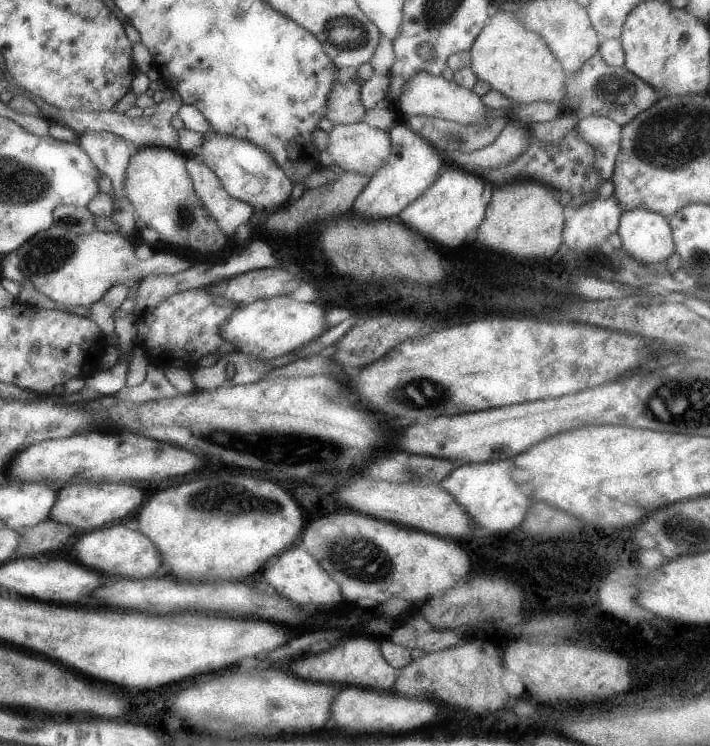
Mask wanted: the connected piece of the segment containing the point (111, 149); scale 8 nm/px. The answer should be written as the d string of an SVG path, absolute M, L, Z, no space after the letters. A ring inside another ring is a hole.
M105 131L85 132L81 134L77 143L91 159L95 168L111 180L112 192L109 196L111 196L113 206L133 213L132 204L129 204L127 196L123 194L125 168L131 156L125 139Z

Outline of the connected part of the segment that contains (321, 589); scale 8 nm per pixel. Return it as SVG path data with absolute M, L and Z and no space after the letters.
M294 546L286 549L275 558L268 561L265 568L262 570L257 580L265 580L274 590L274 593L288 599L290 602L295 602L299 606L315 606L321 607L335 607L342 600L340 588L338 585L329 578L319 566L318 561L313 559L303 548Z

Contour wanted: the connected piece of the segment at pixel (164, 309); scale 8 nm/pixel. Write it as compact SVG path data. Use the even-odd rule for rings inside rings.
M205 288L177 292L165 298L157 308L135 318L137 336L135 345L139 346L150 364L165 367L179 367L193 370L202 355L215 354L217 357L232 353L233 344L225 342L220 326L229 318L236 307Z

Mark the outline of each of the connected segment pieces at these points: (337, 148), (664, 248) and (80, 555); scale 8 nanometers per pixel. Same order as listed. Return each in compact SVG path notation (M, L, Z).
M363 122L348 125L334 124L327 133L329 144L324 150L341 170L373 178L373 174L381 168L381 164L385 164L391 152L391 142L387 131L367 126Z
M645 208L622 212L616 233L622 242L622 250L641 264L665 262L674 252L668 220Z
M111 523L103 528L81 532L80 535L81 538L75 542L73 548L75 559L85 568L115 574L119 578L137 580L158 575L157 570L162 566L159 553L151 540L145 538L134 526Z

